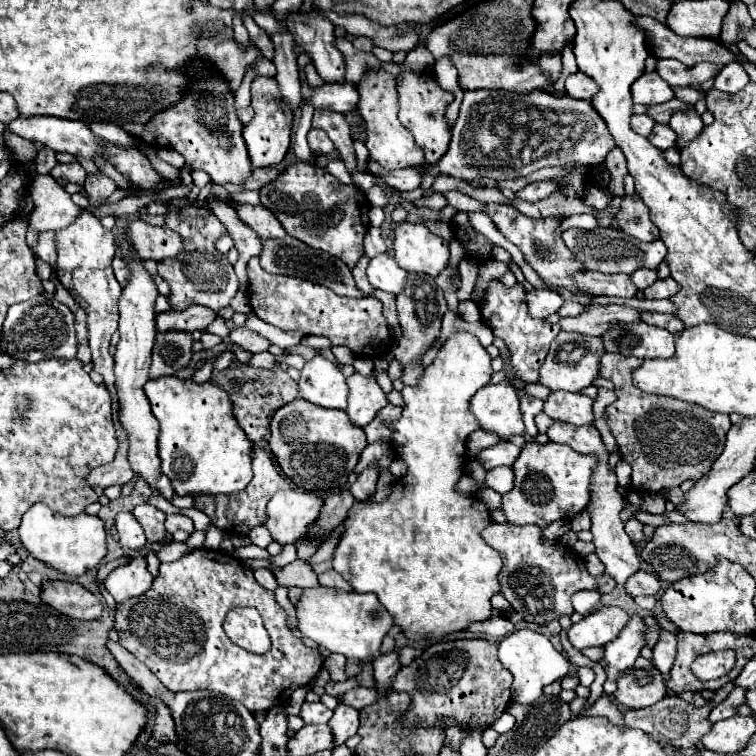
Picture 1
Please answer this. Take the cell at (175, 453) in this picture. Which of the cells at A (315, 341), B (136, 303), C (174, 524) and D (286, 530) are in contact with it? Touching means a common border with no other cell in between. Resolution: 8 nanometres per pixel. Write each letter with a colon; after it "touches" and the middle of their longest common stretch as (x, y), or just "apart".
A: apart
B: touches (157, 422)
C: apart
D: apart

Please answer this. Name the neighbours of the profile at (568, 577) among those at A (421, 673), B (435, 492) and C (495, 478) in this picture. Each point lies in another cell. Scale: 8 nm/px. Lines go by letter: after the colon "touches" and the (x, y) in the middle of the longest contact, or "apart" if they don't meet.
A: apart
B: touches (496, 551)
C: apart

